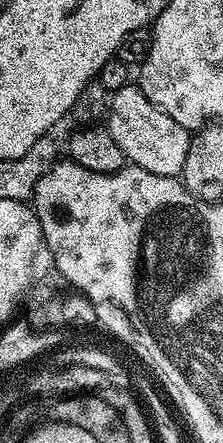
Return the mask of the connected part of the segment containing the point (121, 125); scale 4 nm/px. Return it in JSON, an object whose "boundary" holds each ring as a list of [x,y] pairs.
{"boundary":[[[137,83],[125,84],[109,97],[109,111],[104,126],[112,134],[112,142],[120,146],[127,161],[135,168],[143,168],[152,174],[181,177],[184,158],[188,158],[191,129],[180,126],[176,118],[168,118],[160,106],[152,106],[138,89]]]}

